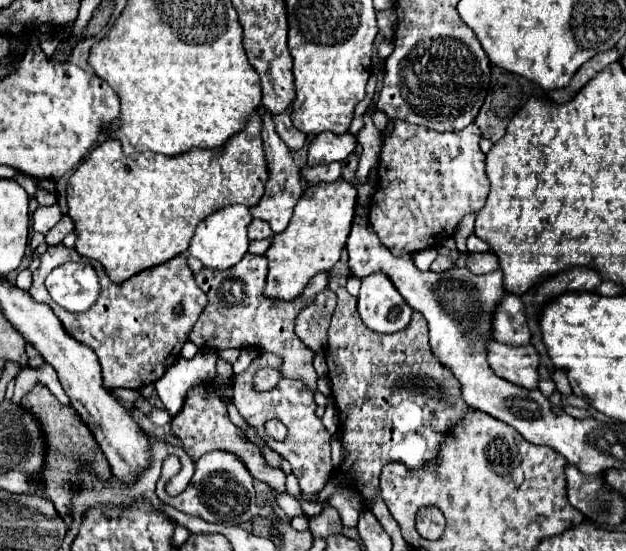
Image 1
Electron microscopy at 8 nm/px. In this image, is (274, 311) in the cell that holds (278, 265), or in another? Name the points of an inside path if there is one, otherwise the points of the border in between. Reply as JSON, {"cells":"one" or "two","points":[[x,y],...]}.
{"cells":"two","points":[[265,255],[265,258],[268,260],[268,274],[263,294],[267,298],[274,299],[274,301],[296,300],[317,274],[328,272]]}

